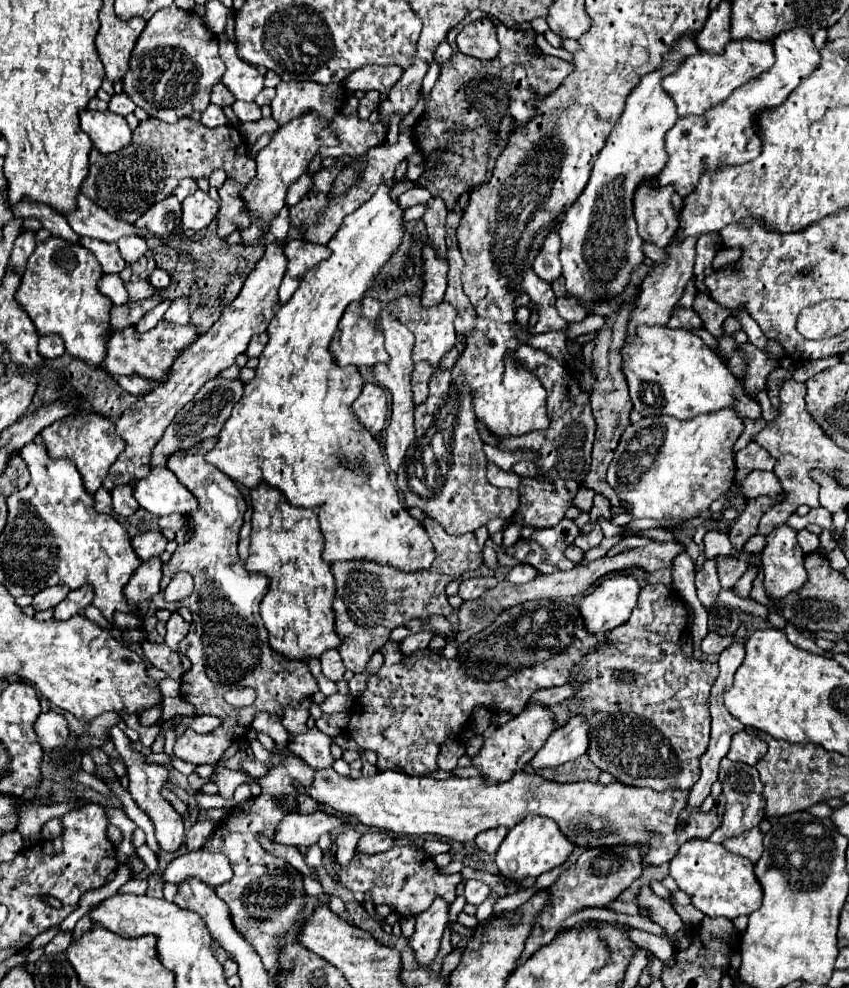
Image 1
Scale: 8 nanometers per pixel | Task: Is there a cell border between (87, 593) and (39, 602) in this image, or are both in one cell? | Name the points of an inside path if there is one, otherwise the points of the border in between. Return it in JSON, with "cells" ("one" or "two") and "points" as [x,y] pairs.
{"cells":"two","points":[[54,608],[56,608],[56,605],[58,605],[58,603],[61,603],[68,596],[68,593],[71,590]]}

